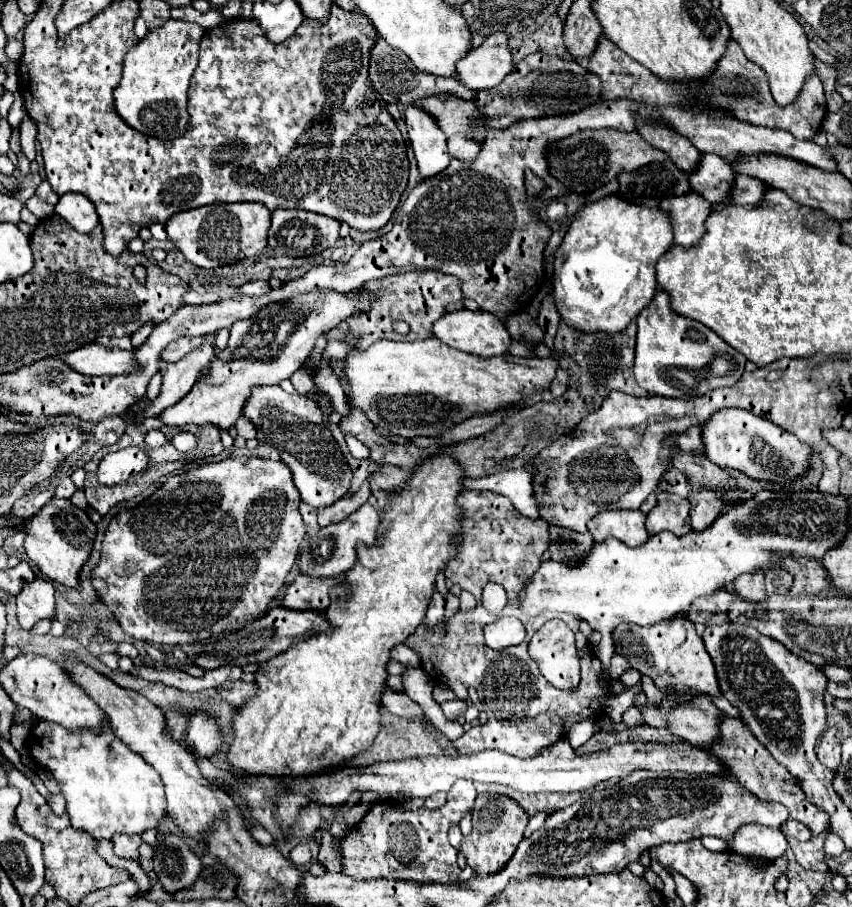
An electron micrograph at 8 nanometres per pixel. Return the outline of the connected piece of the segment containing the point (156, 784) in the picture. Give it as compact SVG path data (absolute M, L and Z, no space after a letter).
M39 722L31 736L39 746L31 748L35 764L49 770L57 780L67 802L67 816L77 830L91 834L95 840L109 840L115 832L143 834L153 828L159 830L169 820L161 776L113 734L109 722L99 732L65 730L57 724Z

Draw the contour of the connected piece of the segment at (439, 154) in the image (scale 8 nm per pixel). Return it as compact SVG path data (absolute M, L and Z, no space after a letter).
M409 104L403 114L421 178L429 178L445 170L449 164L447 136L437 126L437 120L433 120L431 114L425 114L425 110L417 110L413 104Z

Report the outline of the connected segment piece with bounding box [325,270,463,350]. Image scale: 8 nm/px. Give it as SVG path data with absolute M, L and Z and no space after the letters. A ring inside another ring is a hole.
M415 270L415 272L397 272L379 280L365 282L359 290L373 290L377 298L373 298L371 310L365 314L353 314L353 318L341 322L341 326L327 332L327 340L345 340L349 348L367 350L369 344L377 340L425 340L433 338L433 322L447 314L447 304L461 300L461 280L451 274L441 274L437 270ZM393 322L407 322L411 326L409 334L397 334L393 330ZM357 338L353 344L351 340Z

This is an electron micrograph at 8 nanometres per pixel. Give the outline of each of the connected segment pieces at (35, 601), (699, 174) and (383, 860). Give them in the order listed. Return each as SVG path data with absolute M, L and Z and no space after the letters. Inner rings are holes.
M39 576L33 582L25 582L21 594L17 594L17 618L23 628L33 628L41 618L55 618L53 582Z
M703 154L701 166L693 170L693 174L687 174L691 190L701 194L711 204L719 204L725 200L731 182L735 178L735 172L731 170L729 162L717 154Z
M459 778L447 792L447 802L437 810L399 810L391 800L383 800L373 806L367 816L349 830L343 840L343 874L353 878L395 878L413 882L459 882L461 868L457 864L457 850L449 844L447 834L451 826L457 826L467 812L473 812L475 804L473 782Z

